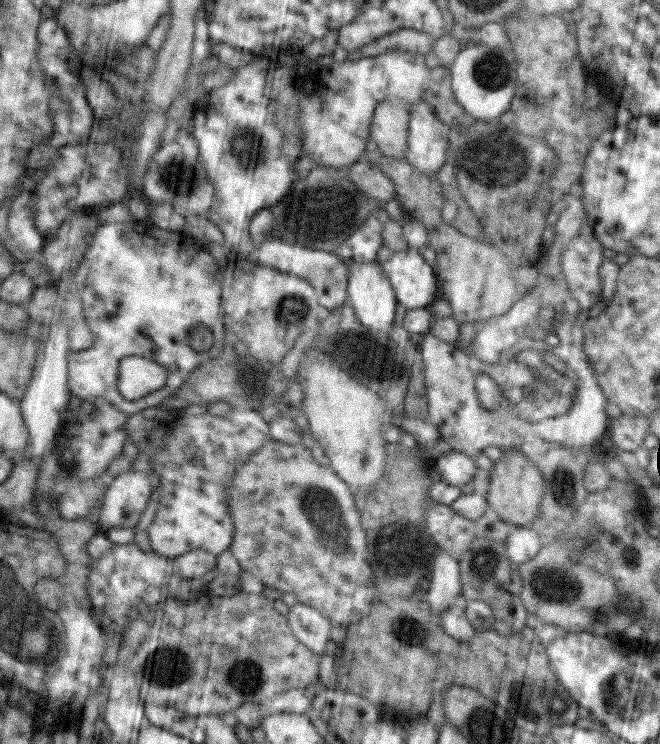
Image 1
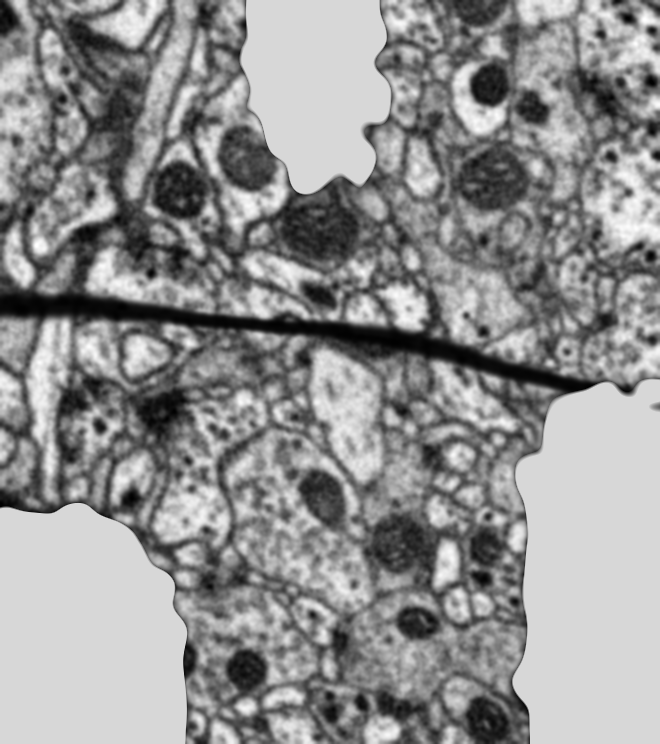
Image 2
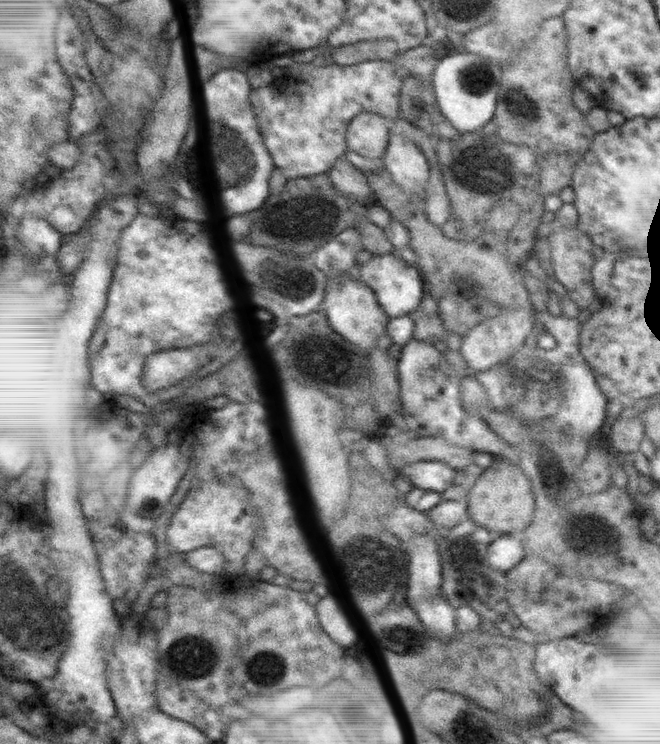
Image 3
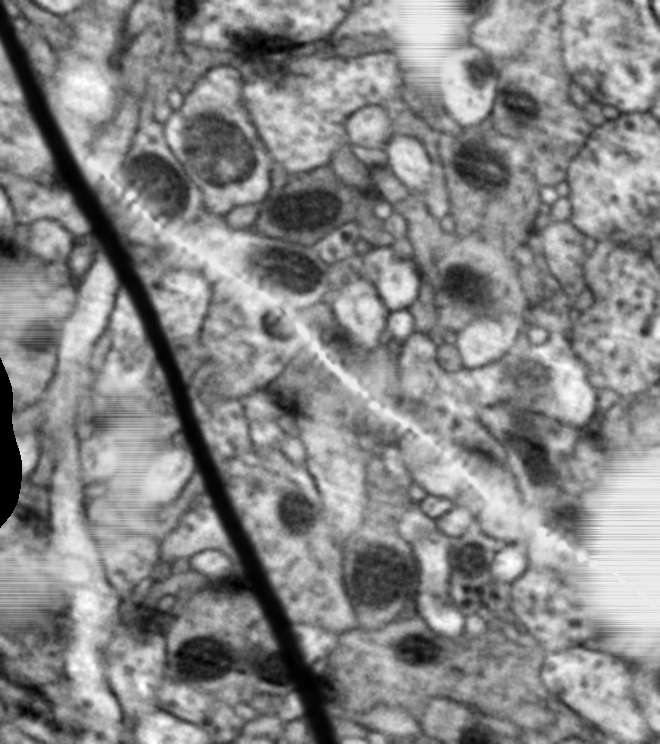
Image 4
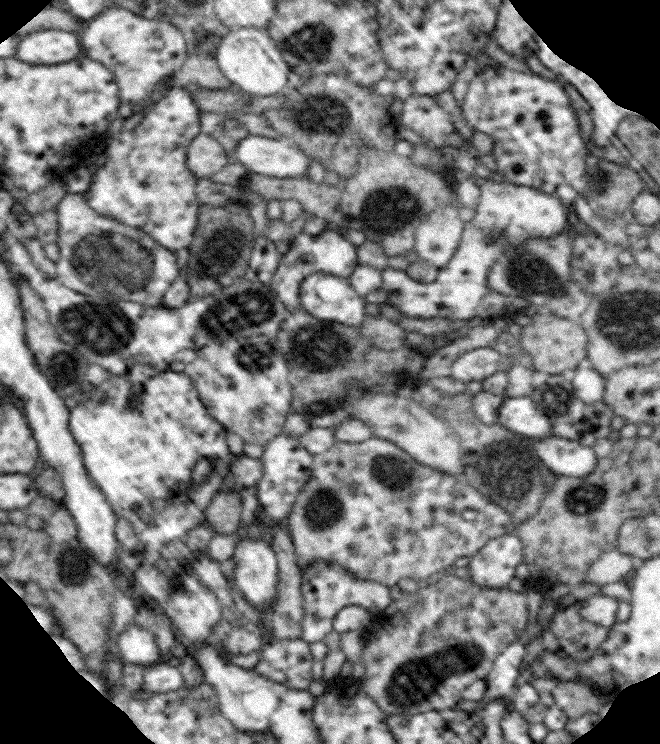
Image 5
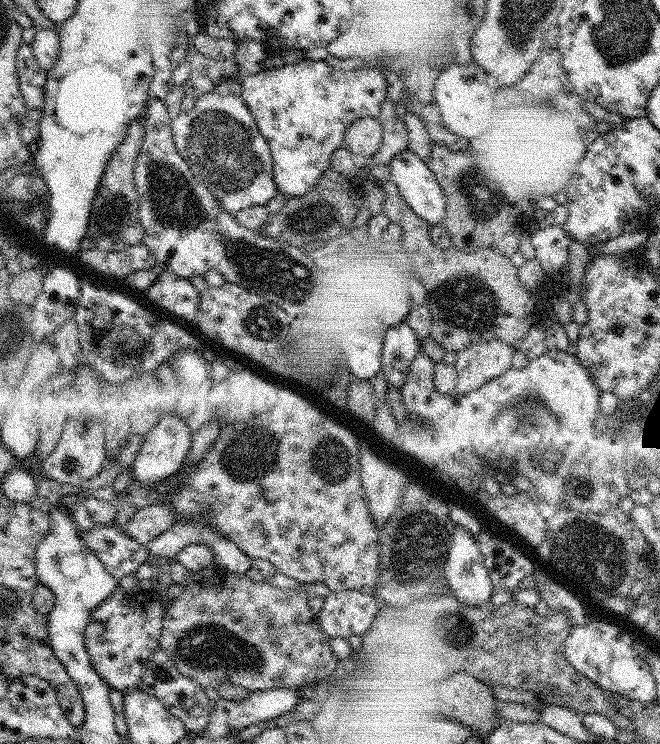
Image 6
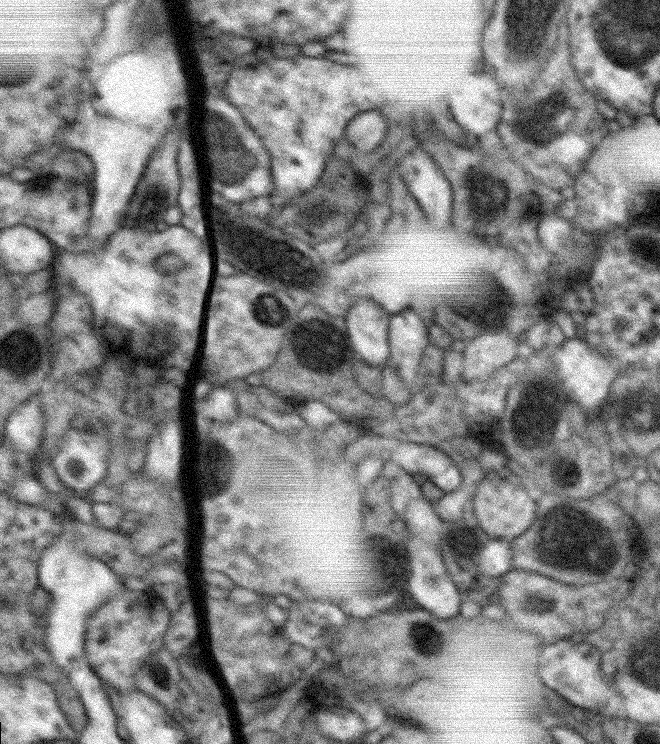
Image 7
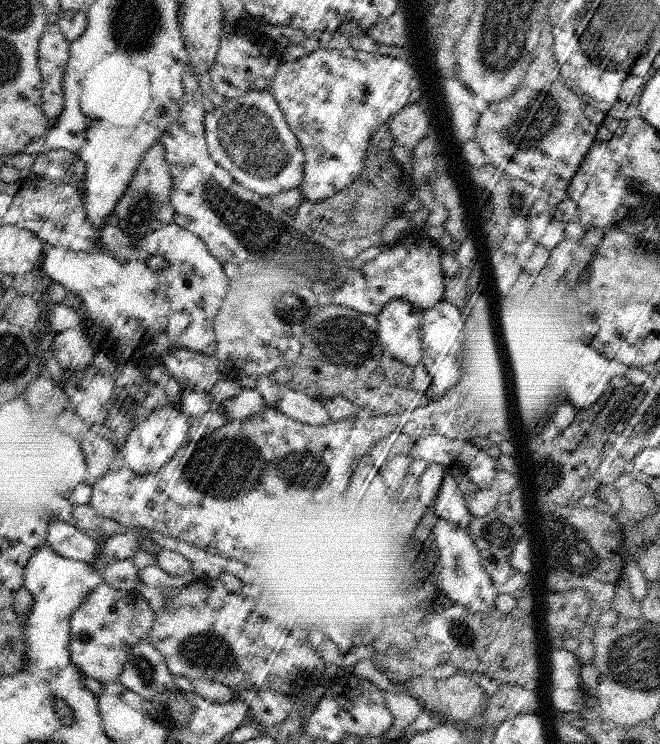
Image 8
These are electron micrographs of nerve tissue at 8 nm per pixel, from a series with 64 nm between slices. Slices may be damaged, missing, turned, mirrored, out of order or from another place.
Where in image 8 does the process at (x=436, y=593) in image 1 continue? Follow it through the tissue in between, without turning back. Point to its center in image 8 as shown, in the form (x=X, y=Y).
(x=451, y=505)

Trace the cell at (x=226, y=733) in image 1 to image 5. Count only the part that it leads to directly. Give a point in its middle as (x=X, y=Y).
(x=516, y=730)

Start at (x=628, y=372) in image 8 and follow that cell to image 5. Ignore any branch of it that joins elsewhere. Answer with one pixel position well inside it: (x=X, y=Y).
(x=511, y=214)

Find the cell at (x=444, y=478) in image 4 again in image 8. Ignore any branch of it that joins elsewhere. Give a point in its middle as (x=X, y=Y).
(x=435, y=449)

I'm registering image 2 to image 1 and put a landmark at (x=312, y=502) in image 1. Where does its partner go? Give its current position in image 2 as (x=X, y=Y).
(x=314, y=492)

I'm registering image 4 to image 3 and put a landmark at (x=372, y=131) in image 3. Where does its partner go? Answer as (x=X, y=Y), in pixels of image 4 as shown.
(x=376, y=122)

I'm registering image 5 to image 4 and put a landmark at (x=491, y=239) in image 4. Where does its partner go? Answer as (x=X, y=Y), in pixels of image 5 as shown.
(x=372, y=159)

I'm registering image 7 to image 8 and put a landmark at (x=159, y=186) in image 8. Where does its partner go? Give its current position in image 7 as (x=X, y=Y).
(x=167, y=187)

